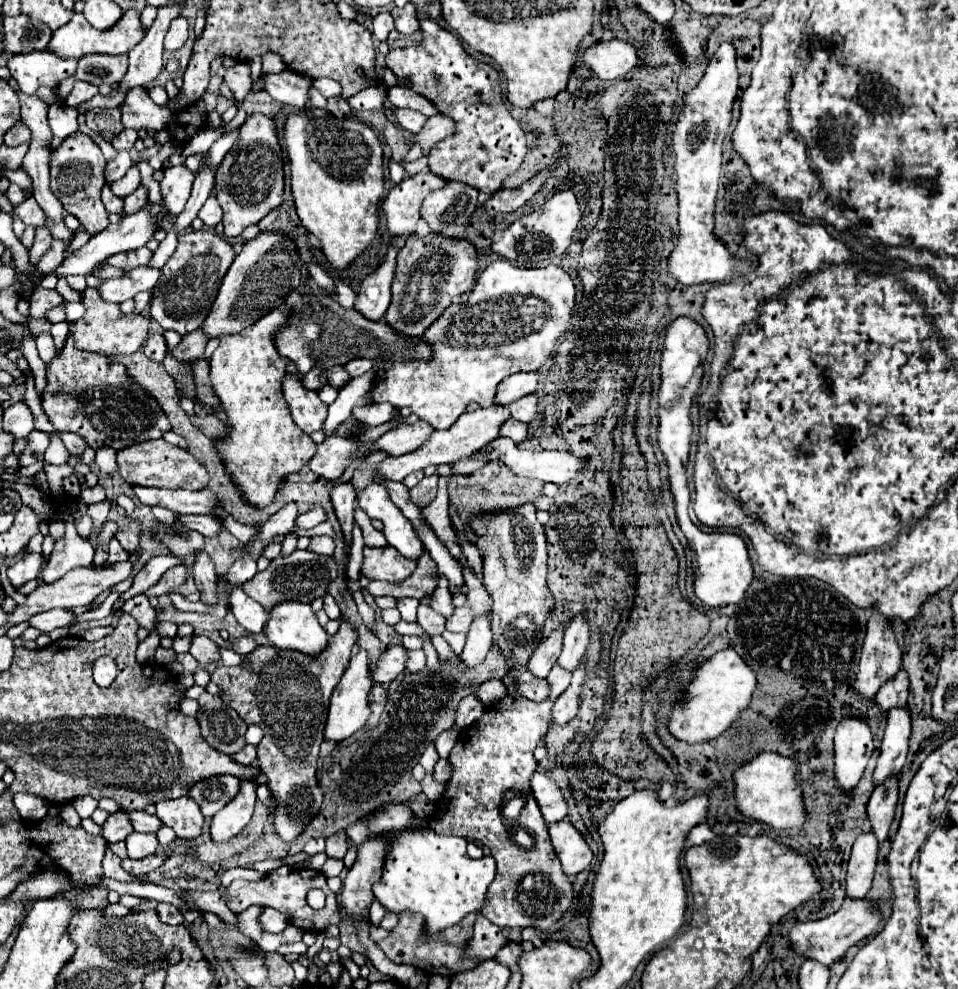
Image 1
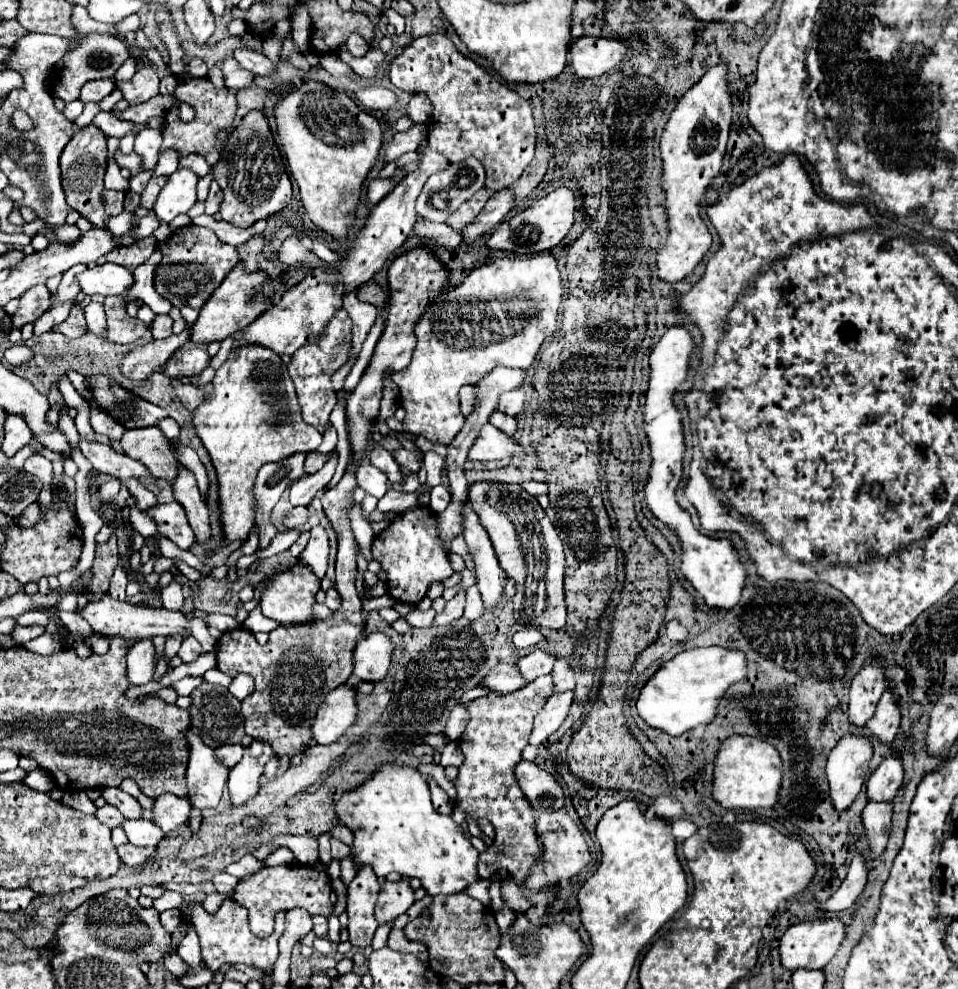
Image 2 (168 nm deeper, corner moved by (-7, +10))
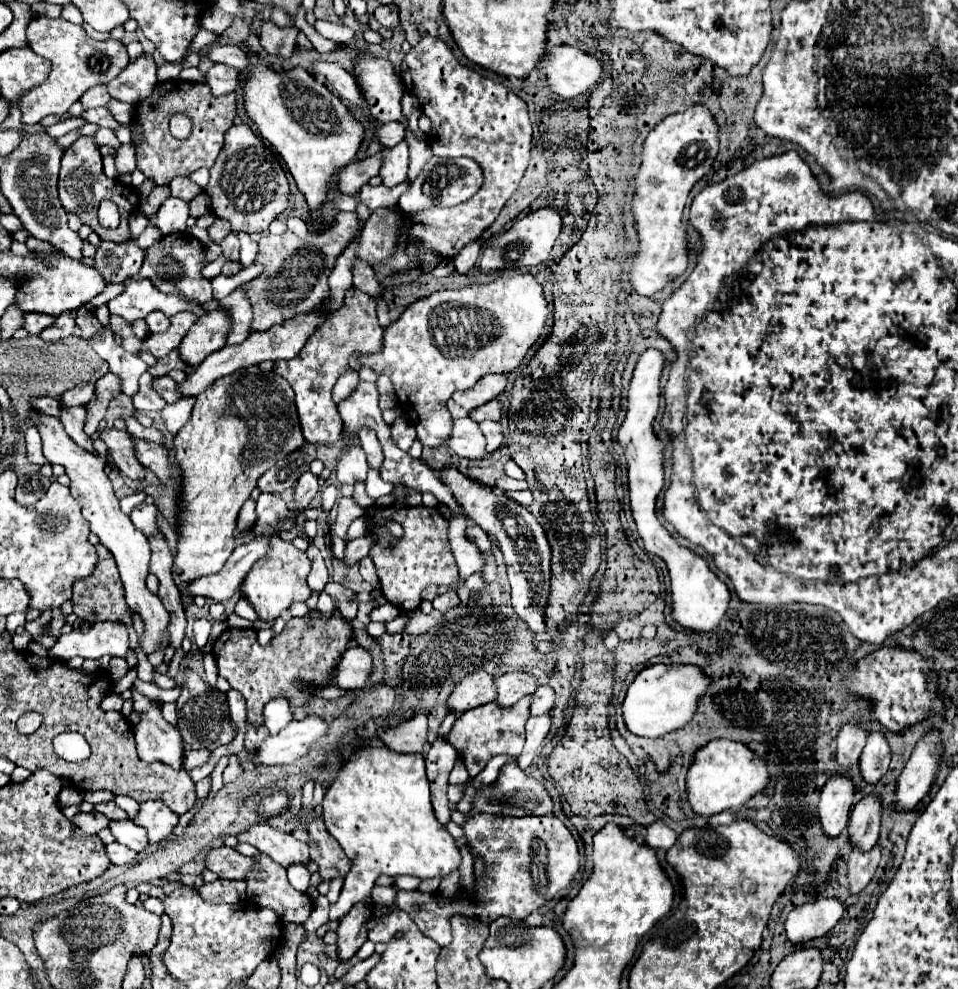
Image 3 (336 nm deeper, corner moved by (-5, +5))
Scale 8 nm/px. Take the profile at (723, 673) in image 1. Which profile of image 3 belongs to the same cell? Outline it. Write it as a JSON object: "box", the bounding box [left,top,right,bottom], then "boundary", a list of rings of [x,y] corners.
{"box":[623,665,711,737],"boundary":[[[653,665],[643,669],[627,689],[623,701],[623,719],[631,733],[639,737],[665,737],[685,727],[697,713],[699,699],[711,685],[711,677],[697,665]]]}

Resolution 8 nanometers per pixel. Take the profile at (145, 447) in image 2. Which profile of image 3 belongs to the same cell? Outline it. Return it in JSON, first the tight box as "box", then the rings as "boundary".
{"box":[101,429,147,481],"boundary":[[[105,429],[101,431],[101,439],[105,441],[107,449],[111,451],[115,463],[119,465],[121,473],[135,481],[145,481],[147,477],[147,467],[137,459],[133,437],[129,431],[119,431],[119,429]]]}

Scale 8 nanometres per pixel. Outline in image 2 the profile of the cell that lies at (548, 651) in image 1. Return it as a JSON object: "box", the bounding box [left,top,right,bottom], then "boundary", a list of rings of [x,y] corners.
{"box":[517,648,555,682],"boundary":[[[535,648],[531,654],[519,658],[519,662],[517,662],[517,670],[525,676],[527,682],[531,682],[531,680],[535,680],[535,678],[539,678],[539,676],[551,674],[551,670],[553,670],[553,662],[555,662],[553,656],[549,656],[549,654],[545,654],[543,650]]]}

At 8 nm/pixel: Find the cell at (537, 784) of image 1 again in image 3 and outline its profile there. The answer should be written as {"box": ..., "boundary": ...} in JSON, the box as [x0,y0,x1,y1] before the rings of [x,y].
{"box":[471,763,553,817],"boundary":[[[507,763],[501,767],[499,777],[497,777],[497,787],[483,787],[477,791],[473,799],[473,809],[471,813],[493,813],[493,815],[511,815],[511,817],[525,817],[525,815],[551,815],[553,811],[553,801],[537,779],[527,775],[517,763]]]}

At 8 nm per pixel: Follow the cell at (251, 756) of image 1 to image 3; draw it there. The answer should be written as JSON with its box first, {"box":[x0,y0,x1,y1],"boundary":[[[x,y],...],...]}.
{"box":[183,751,211,771],"boundary":[[[187,751],[187,759],[183,761],[183,767],[187,771],[195,769],[195,767],[203,767],[207,765],[211,759],[211,753],[209,751]]]}

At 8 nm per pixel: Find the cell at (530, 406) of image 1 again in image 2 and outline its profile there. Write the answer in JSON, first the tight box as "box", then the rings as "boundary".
{"box":[497,388,525,416],"boundary":[[[517,388],[517,390],[501,394],[497,410],[503,414],[509,414],[509,416],[517,416],[523,410],[523,406],[525,406],[525,394],[523,394],[523,390]]]}

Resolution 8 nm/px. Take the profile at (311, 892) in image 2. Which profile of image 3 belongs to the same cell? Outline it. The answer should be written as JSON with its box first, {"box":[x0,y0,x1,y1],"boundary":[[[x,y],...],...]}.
{"box":[247,855,313,923],"boundary":[[[259,855],[255,861],[255,867],[251,869],[251,875],[247,875],[247,899],[257,903],[259,907],[271,907],[281,921],[303,923],[313,911],[313,899],[307,893],[293,889],[291,883],[287,881],[285,869],[273,863],[267,855]]]}

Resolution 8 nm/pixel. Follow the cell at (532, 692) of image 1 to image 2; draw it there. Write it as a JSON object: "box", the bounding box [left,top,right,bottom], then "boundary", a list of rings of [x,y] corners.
{"box":[481,664,527,694],"boundary":[[[497,664],[495,668],[491,668],[491,672],[481,682],[483,688],[487,688],[491,692],[497,692],[497,694],[507,694],[507,692],[513,692],[513,690],[519,690],[525,684],[527,682],[519,674],[515,664]]]}

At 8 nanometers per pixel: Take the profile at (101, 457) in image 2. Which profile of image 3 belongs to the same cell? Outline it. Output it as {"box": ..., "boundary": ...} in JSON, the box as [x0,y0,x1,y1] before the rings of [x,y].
{"box":[61,407,97,455],"boundary":[[[65,407],[63,415],[61,415],[61,423],[63,423],[67,435],[85,451],[91,451],[93,455],[97,455],[97,451],[93,447],[93,439],[83,431],[85,419],[87,419],[85,407]]]}

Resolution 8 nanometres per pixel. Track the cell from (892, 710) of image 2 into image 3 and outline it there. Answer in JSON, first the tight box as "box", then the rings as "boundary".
{"box":[859,731,891,783],"boundary":[[[871,731],[867,737],[867,745],[861,753],[859,767],[867,783],[877,783],[883,773],[889,769],[891,761],[891,749],[881,731]]]}

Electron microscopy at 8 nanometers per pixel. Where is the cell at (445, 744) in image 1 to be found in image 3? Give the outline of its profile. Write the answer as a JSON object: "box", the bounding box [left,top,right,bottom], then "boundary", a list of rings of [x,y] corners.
{"box":[379,715,427,755],"boundary":[[[415,715],[407,723],[401,723],[393,729],[379,731],[379,739],[395,753],[421,753],[421,755],[425,755],[427,717]]]}

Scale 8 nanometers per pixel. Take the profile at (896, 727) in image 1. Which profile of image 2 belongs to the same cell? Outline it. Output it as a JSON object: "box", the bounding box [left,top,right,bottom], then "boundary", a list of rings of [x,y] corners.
{"box":[867,756,903,802],"boundary":[[[889,756],[867,780],[869,802],[891,802],[903,782],[903,766],[899,756]]]}

